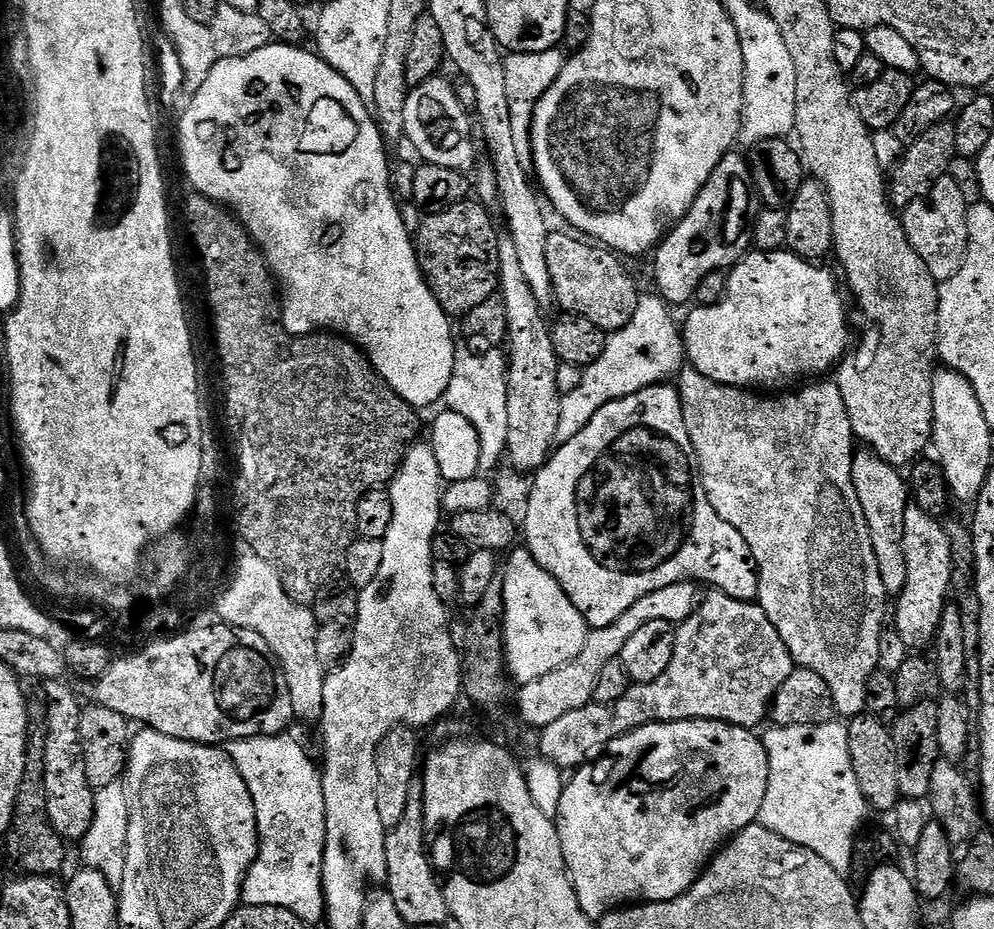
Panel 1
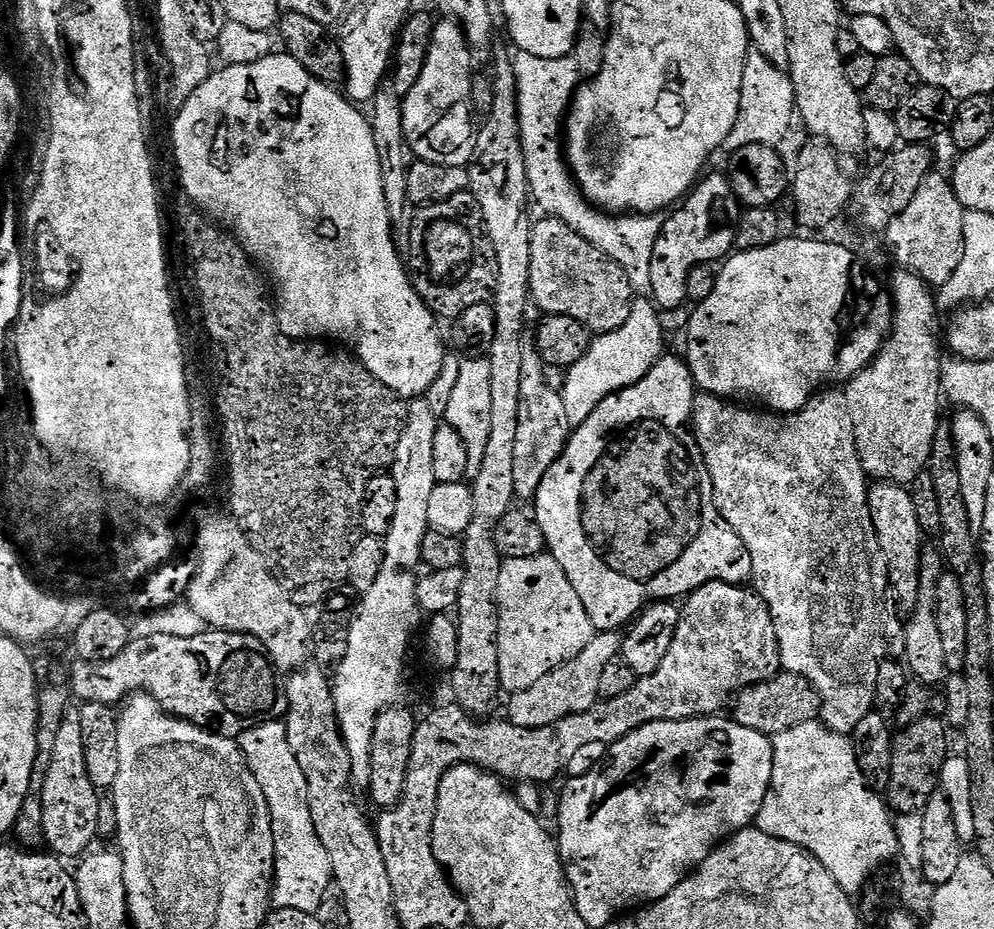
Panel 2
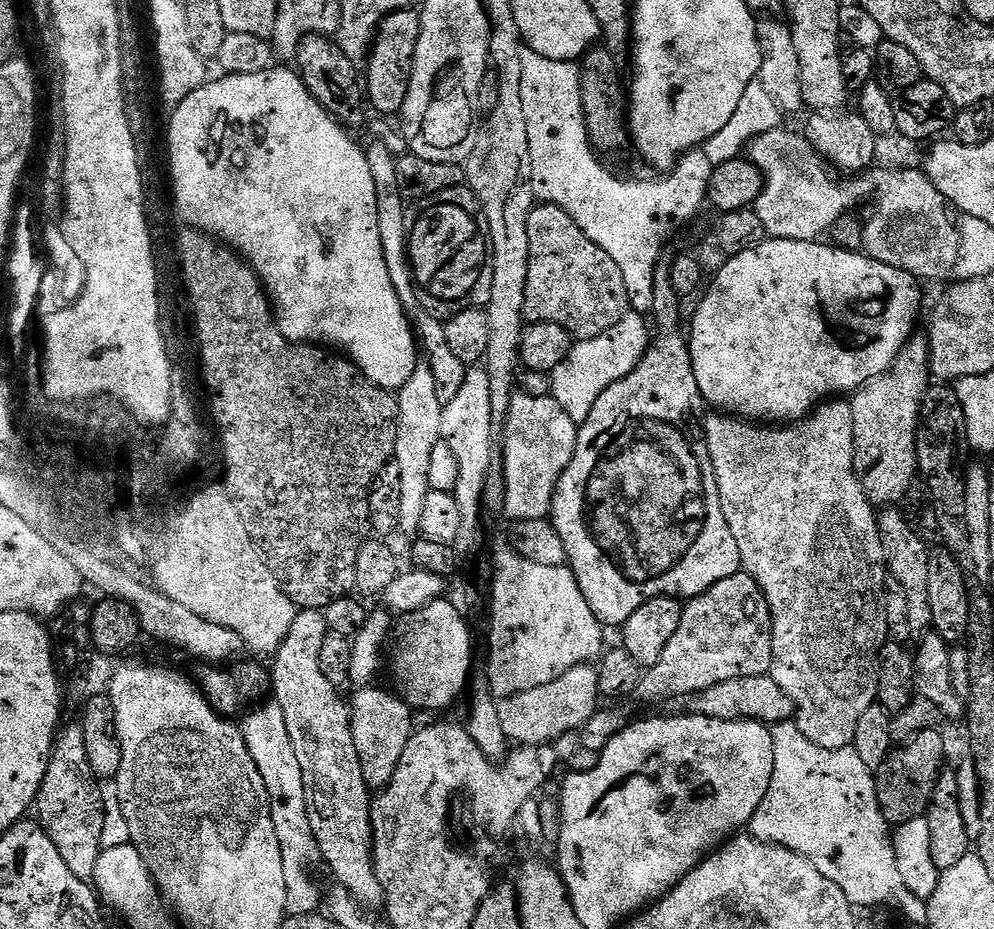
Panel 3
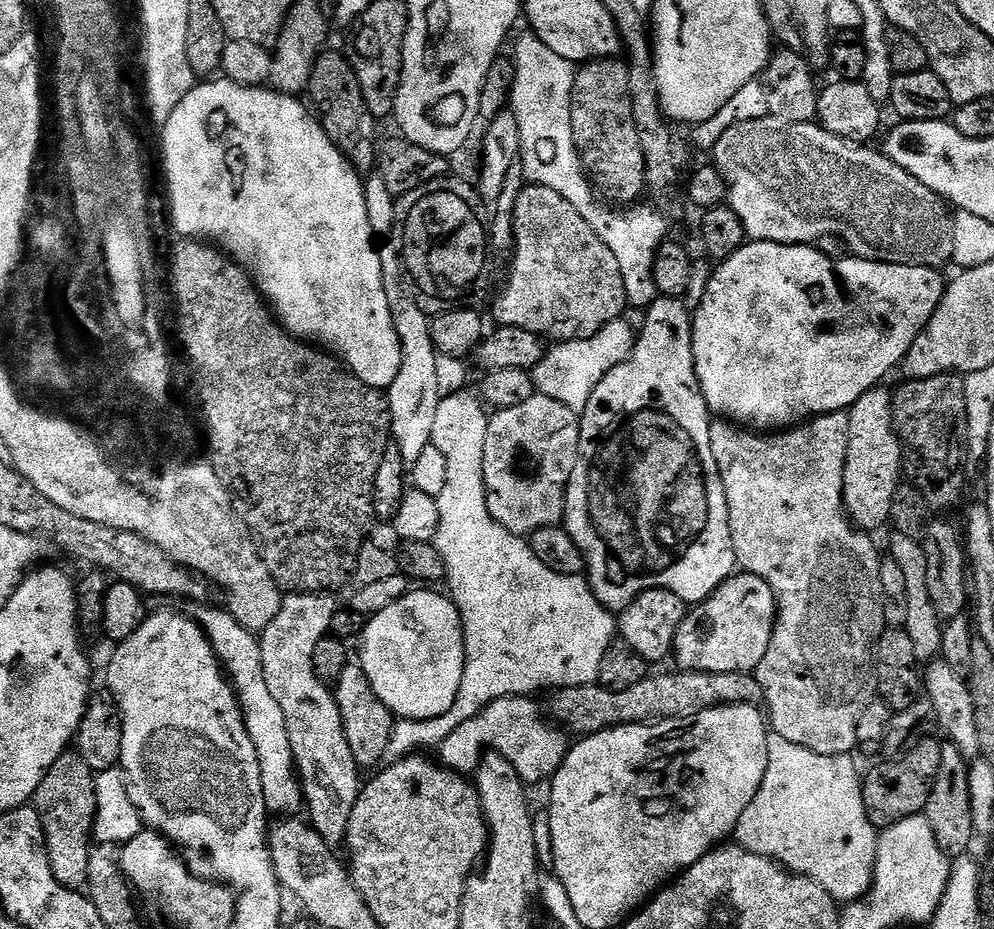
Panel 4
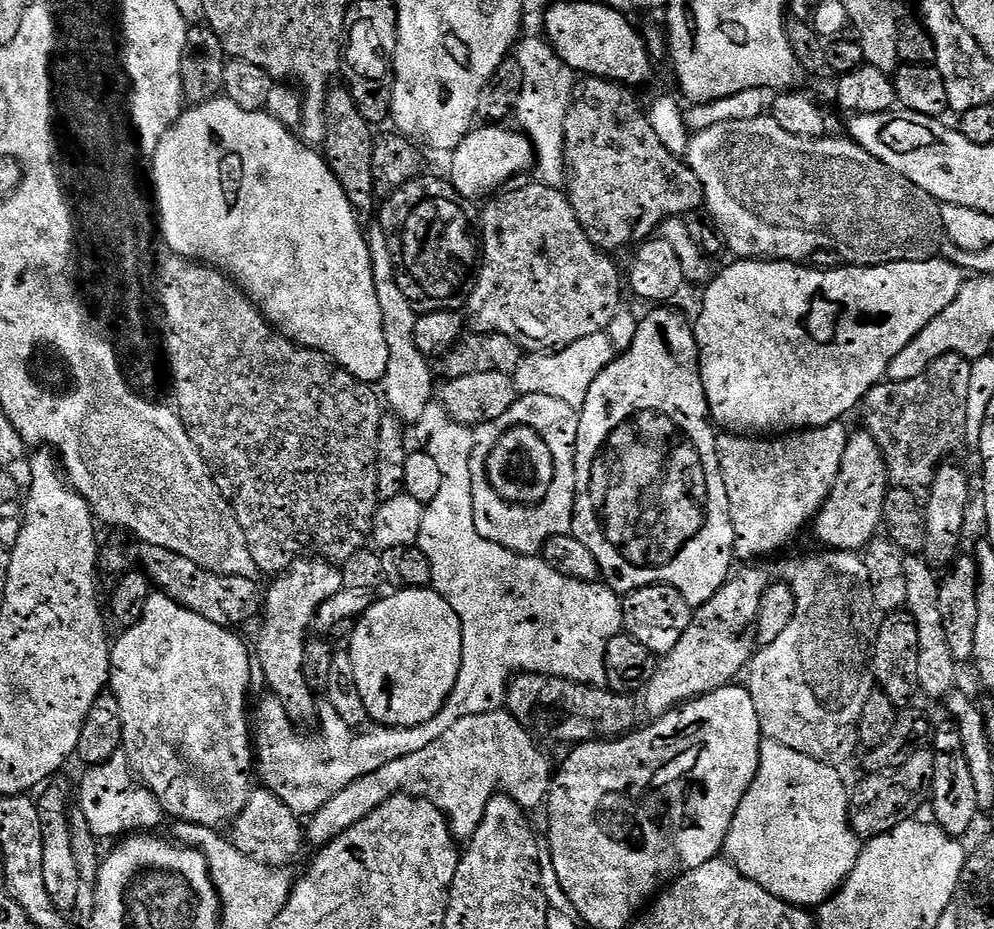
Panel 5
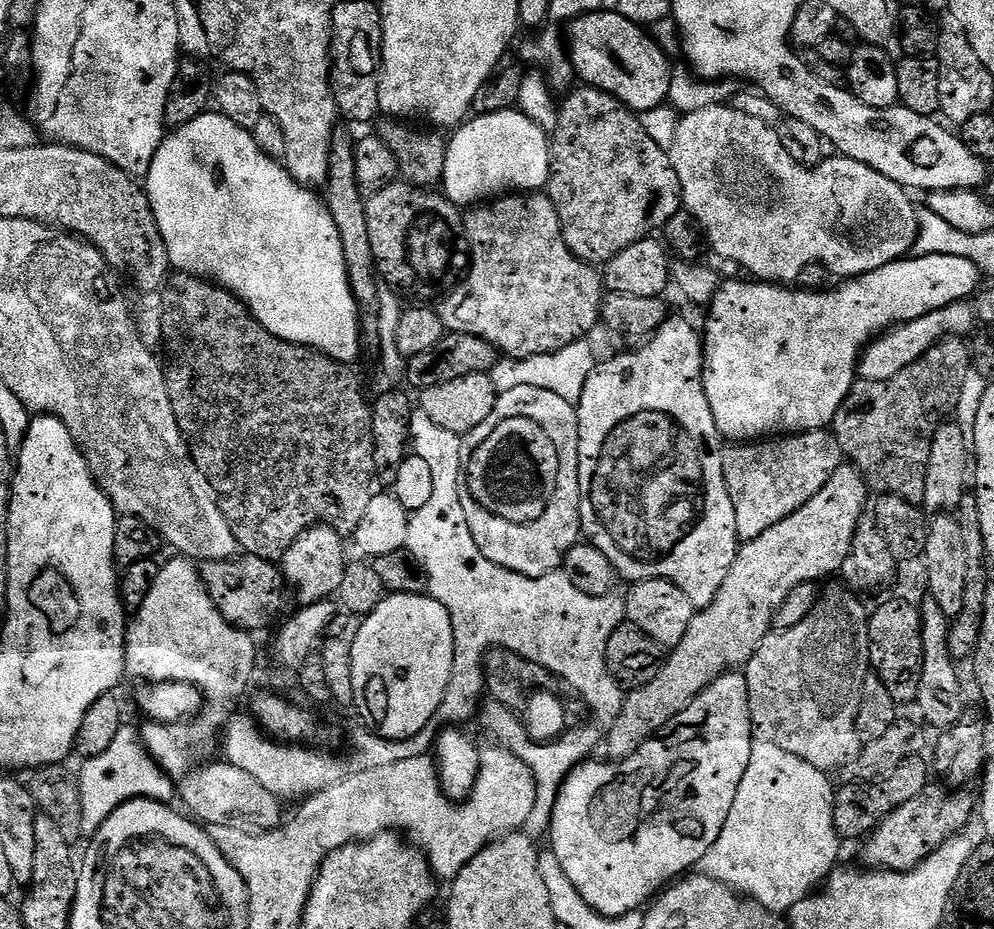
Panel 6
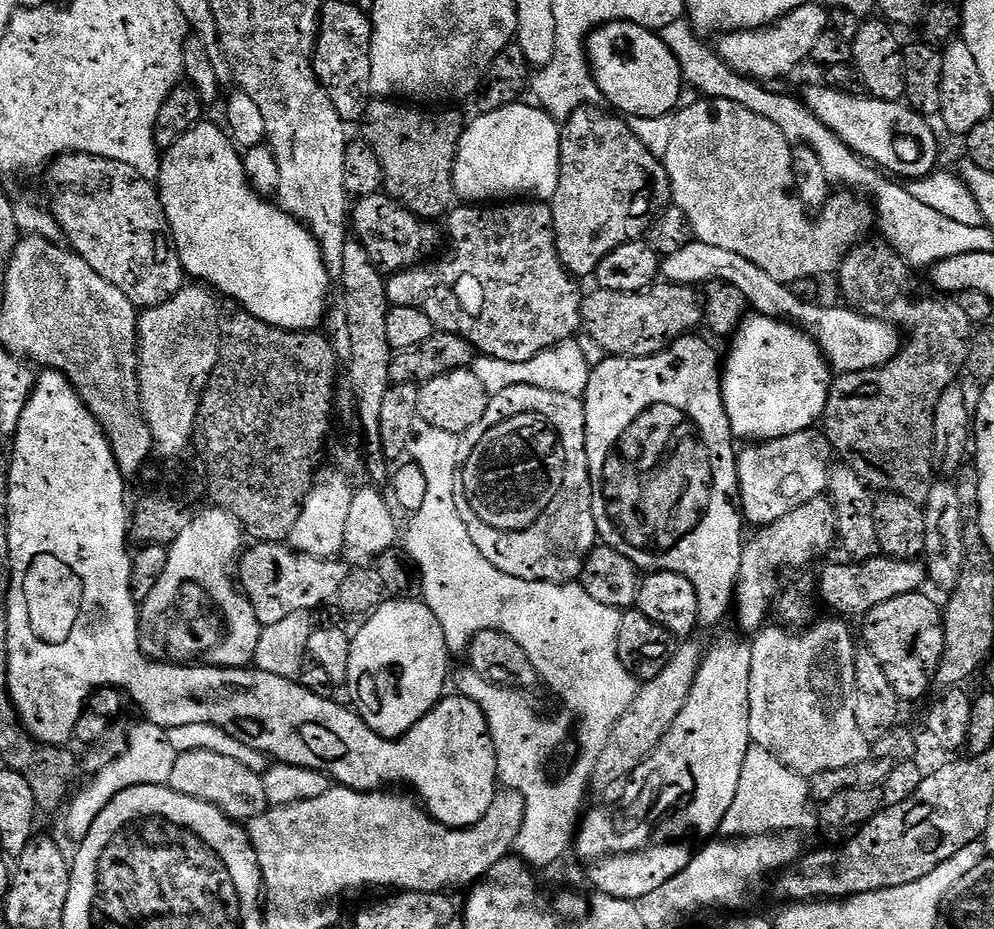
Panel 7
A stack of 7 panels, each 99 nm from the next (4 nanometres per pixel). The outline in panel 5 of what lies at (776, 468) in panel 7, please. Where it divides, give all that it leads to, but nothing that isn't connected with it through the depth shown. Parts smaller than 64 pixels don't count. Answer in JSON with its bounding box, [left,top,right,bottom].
[716,423,850,562]

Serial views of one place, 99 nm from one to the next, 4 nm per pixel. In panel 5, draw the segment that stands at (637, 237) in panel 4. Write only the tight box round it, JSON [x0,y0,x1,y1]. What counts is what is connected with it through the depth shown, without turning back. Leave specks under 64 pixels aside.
[514,35,577,189]

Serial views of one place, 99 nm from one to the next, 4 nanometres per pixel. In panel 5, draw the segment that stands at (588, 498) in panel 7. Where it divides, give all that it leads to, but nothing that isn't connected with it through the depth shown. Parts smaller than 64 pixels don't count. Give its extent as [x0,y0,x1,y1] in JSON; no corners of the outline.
[470,394,580,556]

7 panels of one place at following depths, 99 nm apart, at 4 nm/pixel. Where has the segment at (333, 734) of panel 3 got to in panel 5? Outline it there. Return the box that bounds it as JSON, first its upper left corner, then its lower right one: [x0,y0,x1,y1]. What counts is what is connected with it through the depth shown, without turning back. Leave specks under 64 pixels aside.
[254,558,344,726]

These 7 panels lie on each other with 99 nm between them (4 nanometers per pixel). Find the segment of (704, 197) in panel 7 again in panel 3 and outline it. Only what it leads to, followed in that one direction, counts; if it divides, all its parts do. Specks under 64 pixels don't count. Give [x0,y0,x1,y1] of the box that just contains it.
[746,126,961,282]

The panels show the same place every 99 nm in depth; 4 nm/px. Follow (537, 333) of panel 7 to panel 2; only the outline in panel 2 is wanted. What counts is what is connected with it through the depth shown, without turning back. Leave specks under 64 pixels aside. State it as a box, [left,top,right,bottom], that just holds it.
[528,218,634,334]

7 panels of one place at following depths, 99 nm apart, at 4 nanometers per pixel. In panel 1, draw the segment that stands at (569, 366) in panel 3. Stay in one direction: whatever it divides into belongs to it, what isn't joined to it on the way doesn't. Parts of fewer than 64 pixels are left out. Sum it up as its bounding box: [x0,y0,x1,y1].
[556,295,685,442]

